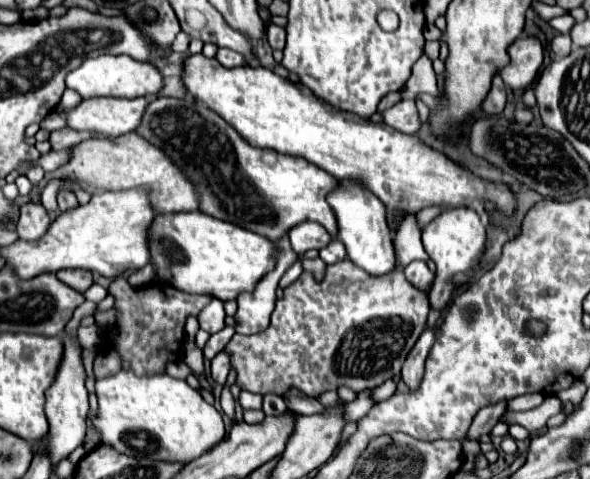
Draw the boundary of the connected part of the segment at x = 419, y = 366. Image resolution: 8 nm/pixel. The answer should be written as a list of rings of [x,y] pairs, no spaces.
[[[425,327],[419,341],[411,349],[411,353],[409,353],[409,357],[407,357],[405,365],[403,365],[403,371],[401,371],[401,377],[403,377],[403,381],[407,383],[409,389],[415,389],[421,383],[423,365],[425,365],[425,359],[429,355],[429,351],[431,351],[431,345],[435,343],[435,337],[437,337],[437,333],[433,329],[429,329],[429,327]]]

